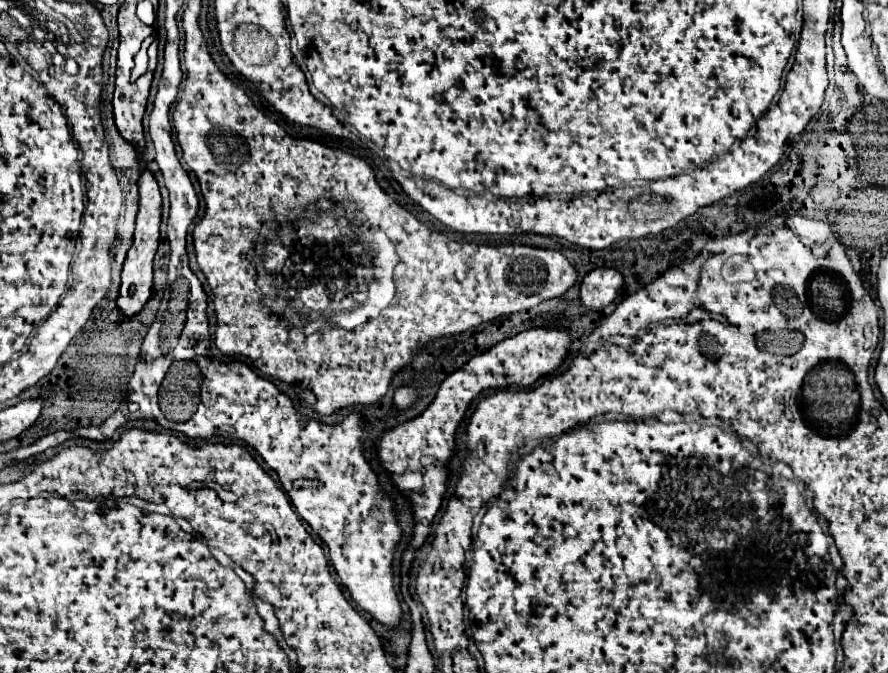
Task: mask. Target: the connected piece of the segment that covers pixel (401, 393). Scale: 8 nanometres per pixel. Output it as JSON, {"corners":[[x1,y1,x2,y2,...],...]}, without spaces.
{"corners":[[406,386,404,388,398,388,396,394,394,394,394,404,396,404,398,410,406,410,406,408,412,406,412,402,414,402,416,396,418,394,416,394,414,388,406,388]]}

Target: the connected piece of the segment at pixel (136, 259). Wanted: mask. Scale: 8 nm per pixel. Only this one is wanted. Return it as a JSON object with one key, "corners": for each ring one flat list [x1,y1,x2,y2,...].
{"corners":[[130,248,124,260,118,310,130,318,140,314,152,294,152,260,156,248]]}

